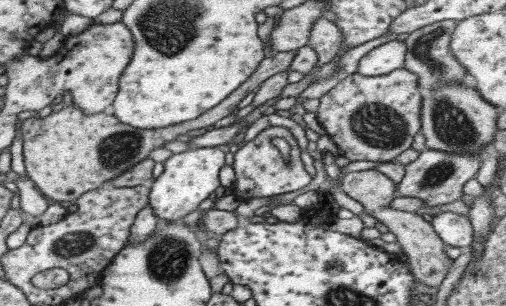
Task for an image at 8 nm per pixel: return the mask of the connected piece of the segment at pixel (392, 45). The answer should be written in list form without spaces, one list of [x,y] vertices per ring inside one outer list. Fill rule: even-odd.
[[[388,41],[369,50],[358,60],[356,72],[366,75],[383,75],[391,70],[403,68],[405,46],[402,41]]]

